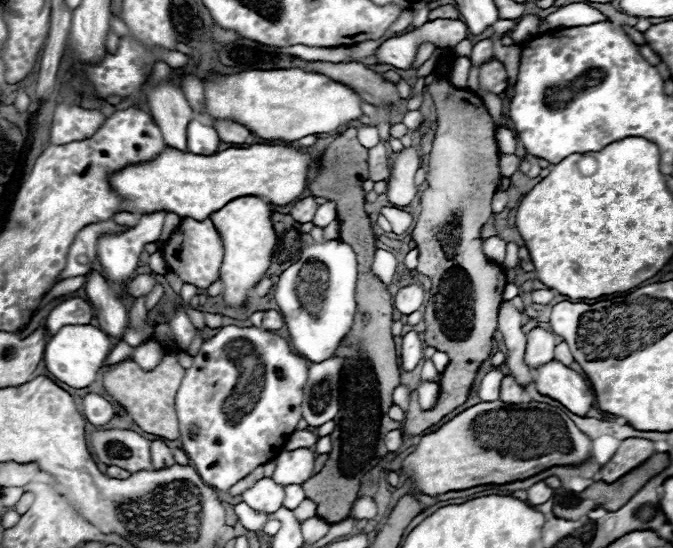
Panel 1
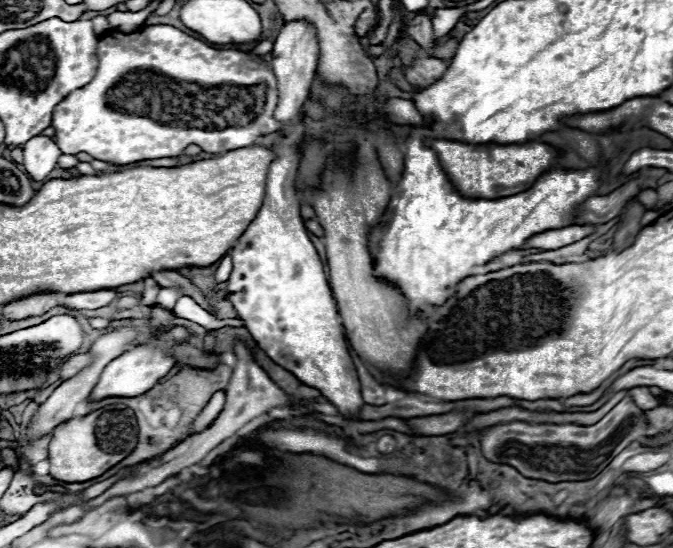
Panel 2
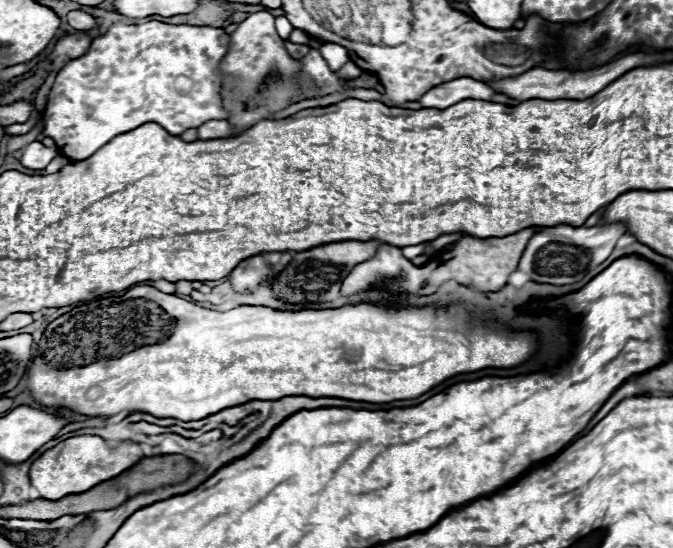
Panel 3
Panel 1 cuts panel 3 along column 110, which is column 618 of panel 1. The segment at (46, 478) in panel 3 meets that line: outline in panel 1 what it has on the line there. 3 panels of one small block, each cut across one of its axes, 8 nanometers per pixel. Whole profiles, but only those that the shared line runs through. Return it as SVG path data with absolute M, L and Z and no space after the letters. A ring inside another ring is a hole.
M626 438L620 442L610 462L600 468L600 478L604 482L614 482L616 478L628 474L628 470L634 470L636 466L640 466L640 462L648 460L654 452L656 452L654 442L642 440L642 438Z

